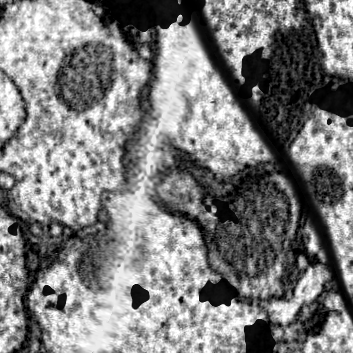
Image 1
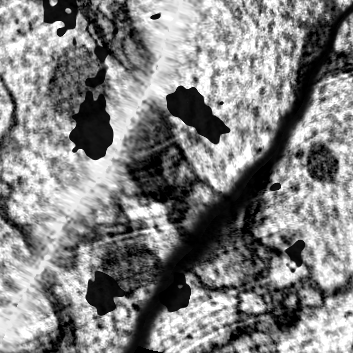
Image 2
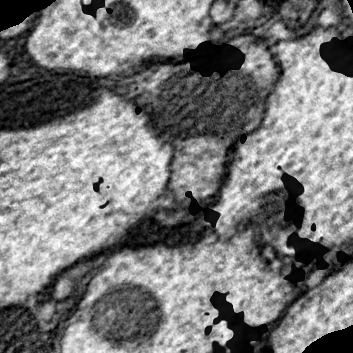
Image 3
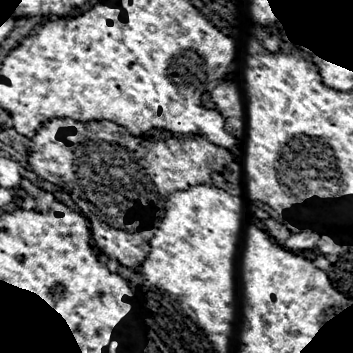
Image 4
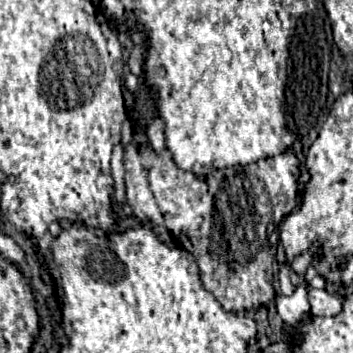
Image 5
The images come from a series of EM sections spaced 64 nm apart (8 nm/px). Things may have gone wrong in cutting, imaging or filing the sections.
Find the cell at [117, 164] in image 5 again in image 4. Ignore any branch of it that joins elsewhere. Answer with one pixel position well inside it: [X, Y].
[139, 58]

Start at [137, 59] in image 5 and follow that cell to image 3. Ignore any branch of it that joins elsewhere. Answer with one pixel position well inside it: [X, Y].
[75, 272]

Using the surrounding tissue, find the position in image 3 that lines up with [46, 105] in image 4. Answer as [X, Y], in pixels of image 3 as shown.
[295, 74]

